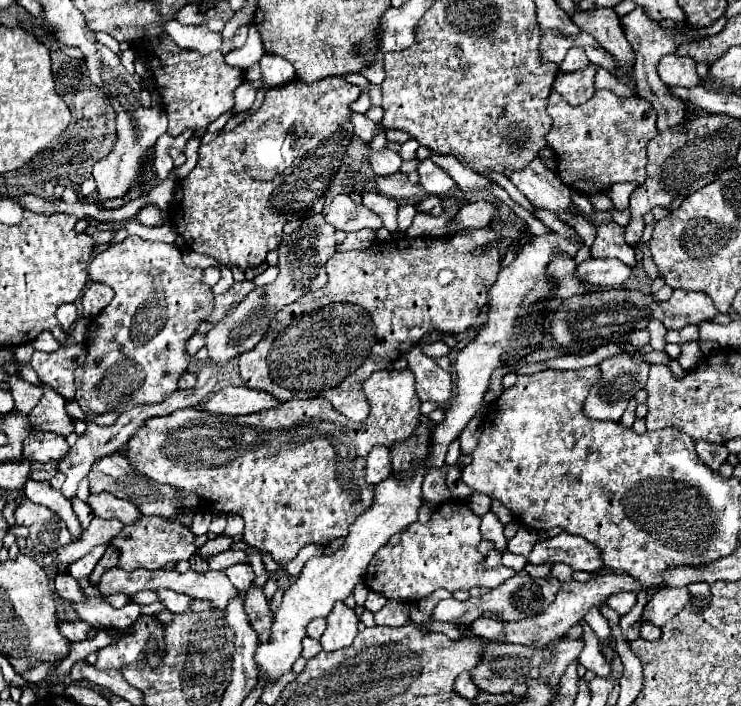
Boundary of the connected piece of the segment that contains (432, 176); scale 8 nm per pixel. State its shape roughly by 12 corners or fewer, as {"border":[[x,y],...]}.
{"border":[[429,158],[417,164],[427,194],[443,196],[455,182]]}

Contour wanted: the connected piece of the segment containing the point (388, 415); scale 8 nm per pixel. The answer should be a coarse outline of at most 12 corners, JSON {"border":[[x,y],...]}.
{"border":[[413,372],[247,416],[149,418],[131,468],[235,512],[285,564],[345,538],[373,446],[419,426]]}

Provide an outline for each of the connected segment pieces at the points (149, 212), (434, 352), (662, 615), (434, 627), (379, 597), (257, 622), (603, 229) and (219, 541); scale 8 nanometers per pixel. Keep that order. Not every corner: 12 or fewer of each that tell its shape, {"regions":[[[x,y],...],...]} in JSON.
{"regions":[[[147,206],[137,214],[143,226],[161,226],[163,214],[155,206]],[[445,342],[427,344],[421,348],[431,358],[447,356],[449,346]],[[665,588],[647,602],[641,622],[667,624],[689,600],[687,588]],[[434,622],[429,631],[444,633],[457,641],[463,635],[455,626],[446,622]],[[370,590],[364,608],[376,613],[386,604],[382,594]],[[261,586],[245,592],[245,612],[259,642],[269,642],[271,598]],[[617,222],[597,228],[595,258],[619,258],[635,266],[635,252]],[[221,534],[209,540],[197,554],[213,556],[229,550],[233,544],[231,536]]]}

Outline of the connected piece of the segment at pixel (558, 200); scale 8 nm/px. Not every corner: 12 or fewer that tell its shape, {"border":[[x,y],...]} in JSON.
{"border":[[541,158],[507,178],[533,206],[571,210],[571,190]]}

